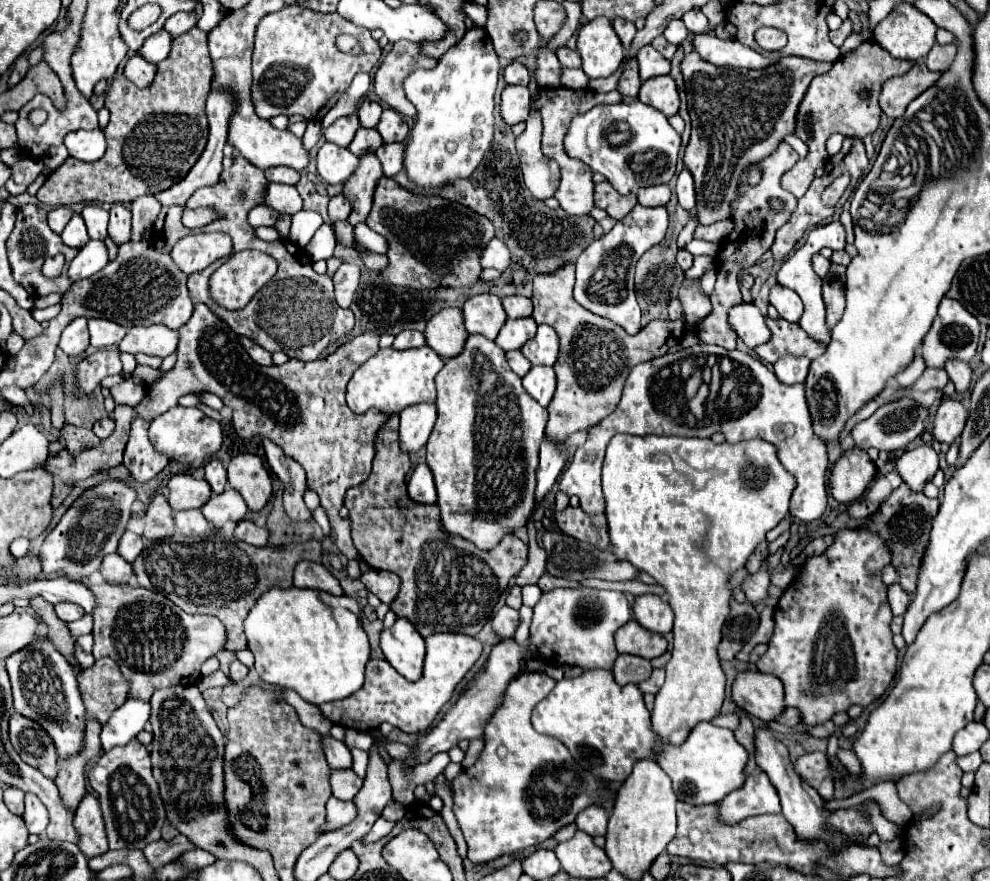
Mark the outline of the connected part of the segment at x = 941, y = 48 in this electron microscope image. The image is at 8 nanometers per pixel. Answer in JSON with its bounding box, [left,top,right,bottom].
[927,43,957,71]

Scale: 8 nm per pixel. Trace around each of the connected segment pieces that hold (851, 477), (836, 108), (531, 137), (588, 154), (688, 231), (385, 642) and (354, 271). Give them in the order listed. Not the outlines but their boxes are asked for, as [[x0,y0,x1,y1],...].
[[829,447,877,503],[781,41,915,197],[517,107,559,199],[565,101,681,195],[677,213,699,249],[381,619,425,681],[333,263,359,309]]

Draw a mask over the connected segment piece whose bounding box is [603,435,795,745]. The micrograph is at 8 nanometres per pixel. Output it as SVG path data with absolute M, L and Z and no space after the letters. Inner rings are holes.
M615 435L609 441L603 463L603 495L607 503L605 515L609 523L611 551L617 559L625 559L639 571L649 573L657 585L665 589L675 613L673 657L665 667L667 679L655 697L655 709L651 713L653 729L659 737L673 745L683 743L693 725L699 721L711 721L721 711L725 697L725 673L719 663L717 647L721 643L723 623L727 621L729 603L733 599L729 577L737 569L745 567L755 547L765 541L767 531L771 531L789 513L793 487L795 479L779 463L775 447L763 439L749 439L733 445L725 441L715 445L711 439ZM673 455L679 455L687 463L679 461L675 465L681 475L673 469Z

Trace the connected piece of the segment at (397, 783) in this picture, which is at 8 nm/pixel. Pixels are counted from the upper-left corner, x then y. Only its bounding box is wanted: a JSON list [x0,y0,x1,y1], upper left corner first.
[389,753,449,805]

